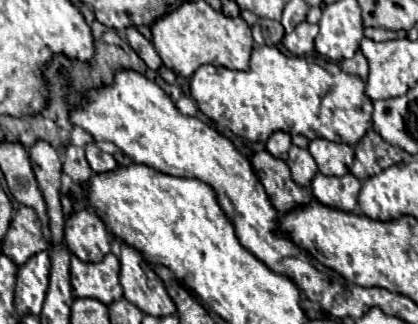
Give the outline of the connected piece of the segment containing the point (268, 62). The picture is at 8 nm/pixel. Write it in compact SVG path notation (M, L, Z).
M256 46L248 72L206 64L190 78L190 94L202 114L216 126L262 144L278 130L302 134L308 140L326 138L350 146L358 144L372 130L372 100L364 90L366 84L360 76L330 74L306 58L282 54L276 46Z

